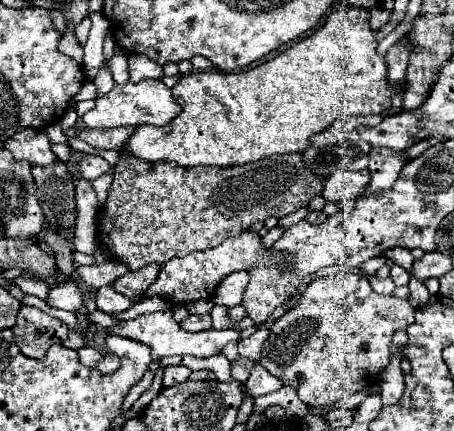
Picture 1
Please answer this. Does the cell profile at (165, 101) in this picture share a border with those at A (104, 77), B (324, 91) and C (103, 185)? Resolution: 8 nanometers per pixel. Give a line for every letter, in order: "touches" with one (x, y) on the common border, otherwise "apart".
A: touches (107, 93)
B: touches (172, 118)
C: apart

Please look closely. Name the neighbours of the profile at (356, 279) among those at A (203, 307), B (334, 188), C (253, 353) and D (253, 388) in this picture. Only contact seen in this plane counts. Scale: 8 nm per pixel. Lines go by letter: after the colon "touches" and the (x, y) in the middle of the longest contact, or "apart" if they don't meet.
A: apart
B: apart
C: touches (262, 344)
D: touches (270, 373)

